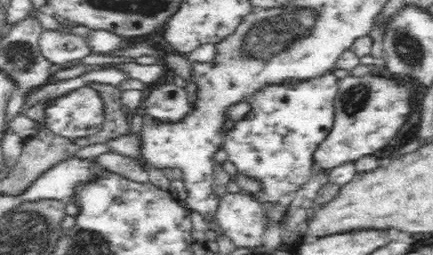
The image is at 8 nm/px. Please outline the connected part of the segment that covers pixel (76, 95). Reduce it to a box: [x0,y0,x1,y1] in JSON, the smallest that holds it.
[44,86,106,139]

